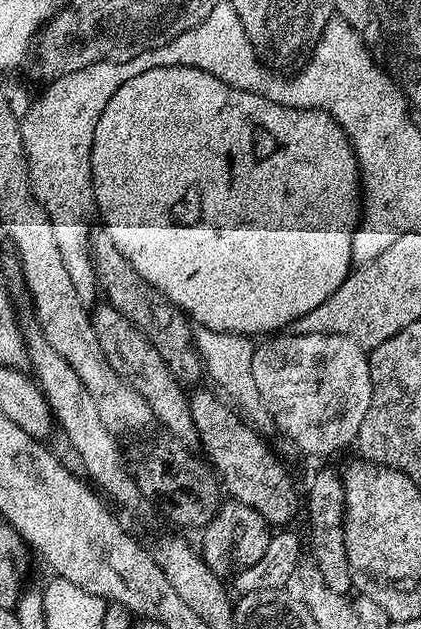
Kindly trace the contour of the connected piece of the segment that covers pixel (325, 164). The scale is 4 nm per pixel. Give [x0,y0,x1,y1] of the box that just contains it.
[91,65,361,339]

